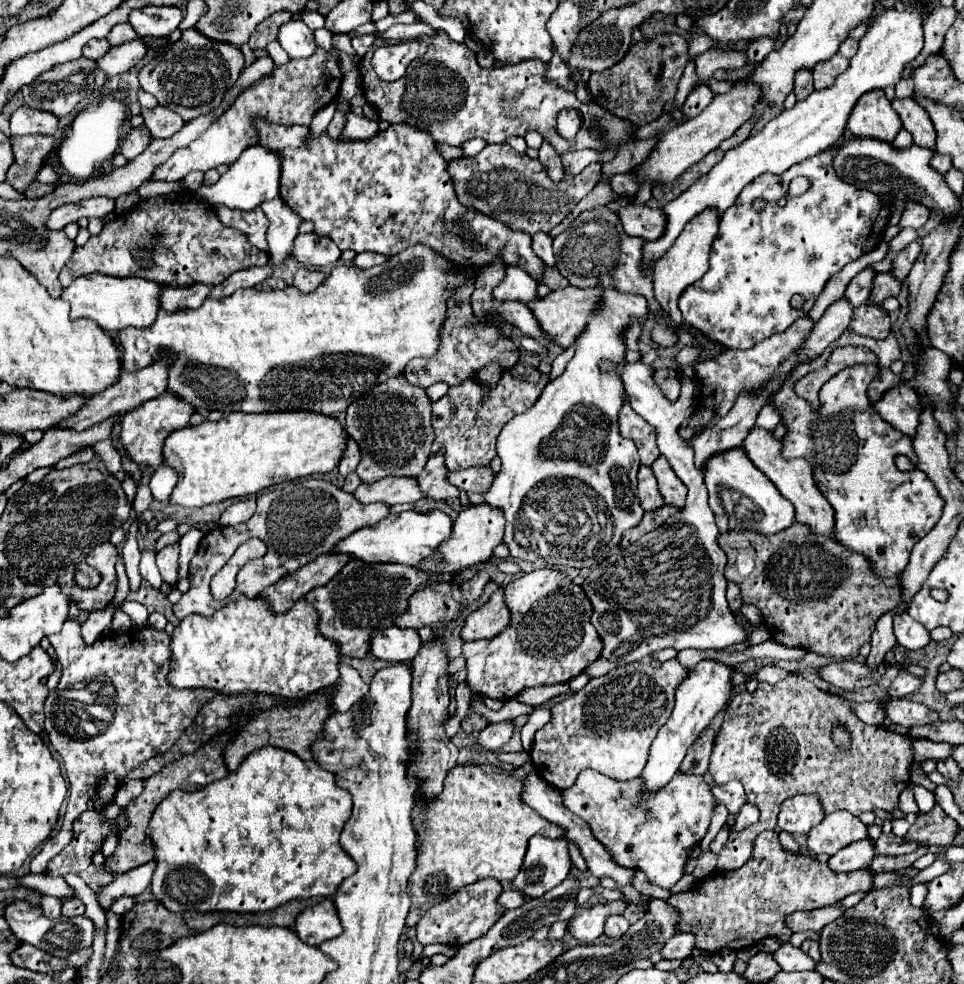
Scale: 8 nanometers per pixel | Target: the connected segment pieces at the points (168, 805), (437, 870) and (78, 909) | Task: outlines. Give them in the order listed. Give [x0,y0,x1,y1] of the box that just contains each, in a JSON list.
[[148,746,356,912],[406,762,564,928],[62,898,84,916]]

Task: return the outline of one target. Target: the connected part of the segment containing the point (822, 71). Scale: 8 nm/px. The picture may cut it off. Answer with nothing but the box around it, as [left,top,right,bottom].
[812,54,848,90]

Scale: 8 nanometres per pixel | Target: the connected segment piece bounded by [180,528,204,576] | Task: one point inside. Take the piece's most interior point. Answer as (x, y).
(189, 543)

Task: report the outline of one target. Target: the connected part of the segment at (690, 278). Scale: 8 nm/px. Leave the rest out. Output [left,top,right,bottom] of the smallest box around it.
[652,210,720,346]

